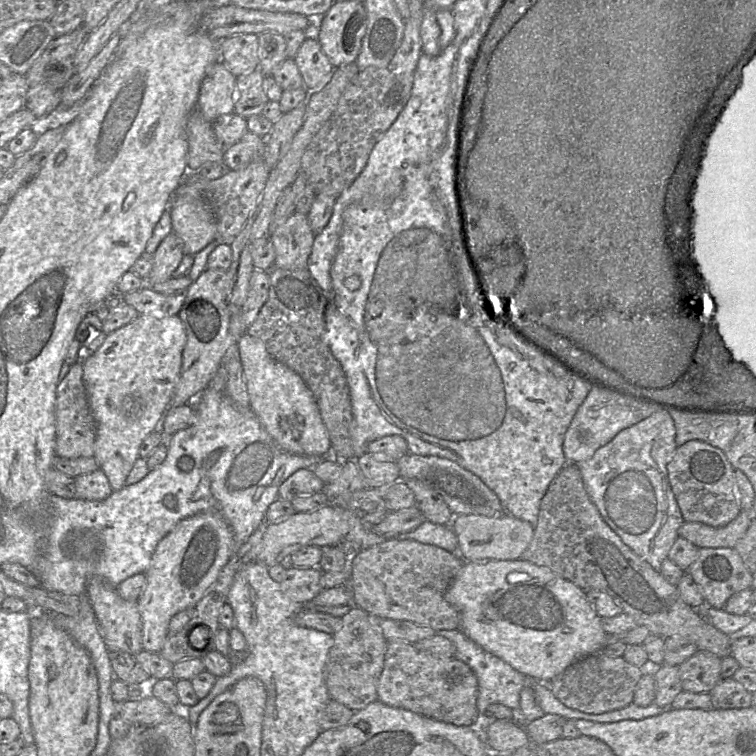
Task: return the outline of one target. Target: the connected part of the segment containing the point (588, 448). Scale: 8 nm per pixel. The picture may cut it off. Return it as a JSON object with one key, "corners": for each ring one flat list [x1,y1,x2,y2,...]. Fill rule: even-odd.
{"corners":[[592,383,588,395,576,411,564,435,563,453,567,462,578,463,591,458,601,446,608,443,621,430,663,407,659,403,622,394,601,384]]}

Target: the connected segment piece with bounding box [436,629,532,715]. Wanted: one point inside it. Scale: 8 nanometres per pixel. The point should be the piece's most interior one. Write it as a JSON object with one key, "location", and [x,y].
{"location":[498,682]}

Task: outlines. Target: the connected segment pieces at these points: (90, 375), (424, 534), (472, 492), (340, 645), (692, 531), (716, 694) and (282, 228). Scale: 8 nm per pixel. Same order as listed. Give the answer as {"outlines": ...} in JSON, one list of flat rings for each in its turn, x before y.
{"outlines":[[[139,315,130,323,118,328,112,333,107,334,103,344,83,363,83,381,86,388,87,400,96,422,96,439,94,443,94,458,99,465,99,469,86,474,78,475,75,478,75,489,77,499,98,501,110,496,110,494,126,486,126,478,130,473,135,461,139,456,140,445,151,432,159,428,166,411,170,408,170,402,175,388,180,379,182,366,182,353,187,341,186,330,183,322,178,315]],[[425,520,414,530,403,533,396,538,435,545,451,553,457,551,457,538,451,525,440,525]],[[404,454,397,460,400,481,416,479,436,491,456,515,498,517,507,514,496,494,475,474,456,462,438,456]],[[353,607,347,614,342,616,341,617,341,626,333,634,334,644,331,647,331,649,329,650,326,664,325,664,324,670,323,670,324,680,325,680,325,684,327,687,327,691,328,691,330,700,337,701,337,702,343,704,344,706,348,707,349,709,351,709,354,712,365,708,367,705,369,705,370,703,377,700,377,682,378,682,379,676,383,670,383,666,384,666,385,652,386,652,386,648,387,648,387,640,384,638,382,632,377,627,377,625,375,623,375,619,377,619,377,618,371,617,366,611,362,610,359,607]],[[741,510,734,520,723,527,684,521,679,528,679,536,698,548,734,548,747,531,752,518,750,510]],[[733,678,721,679,709,695,715,709,741,709,752,706,752,693]],[[294,212,283,224,272,228,270,238,276,254,274,267,287,270,307,268,315,238,307,214]]]}

